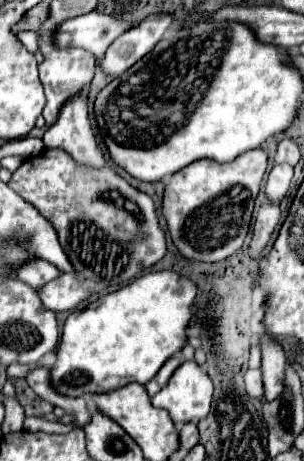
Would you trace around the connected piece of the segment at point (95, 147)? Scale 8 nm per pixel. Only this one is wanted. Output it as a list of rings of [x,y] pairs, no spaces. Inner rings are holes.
[[[87,92],[73,96],[69,102],[61,106],[59,118],[53,126],[47,128],[43,142],[45,148],[61,148],[69,152],[77,164],[89,168],[109,166],[89,120]]]

